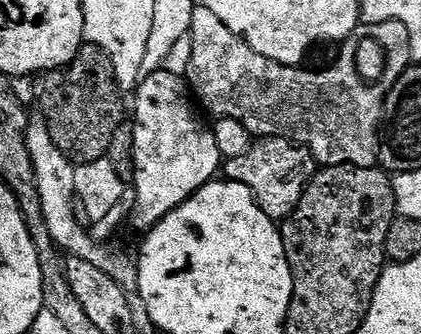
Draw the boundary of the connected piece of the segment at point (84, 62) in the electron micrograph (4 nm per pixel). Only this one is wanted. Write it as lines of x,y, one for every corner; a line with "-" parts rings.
84,44
77,56
69,64
56,70
46,70
38,75
35,82
35,102
39,105
42,125
47,127
49,136
53,136
53,144
76,167
91,166
94,162
103,162
109,152
109,140
113,140
113,132
124,121
123,106
119,103
121,91
115,83
115,69
109,56
101,48

